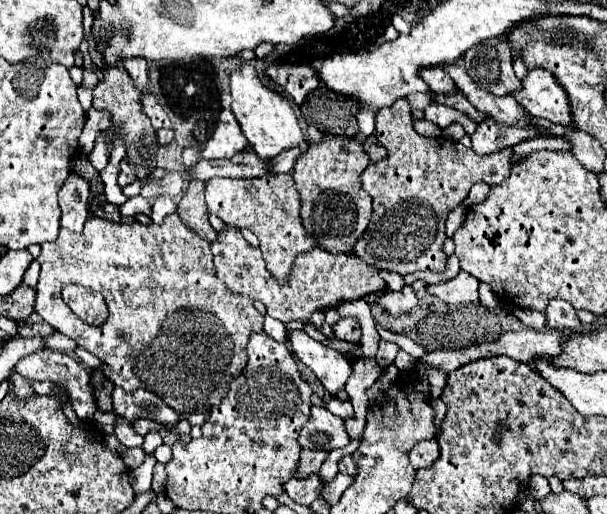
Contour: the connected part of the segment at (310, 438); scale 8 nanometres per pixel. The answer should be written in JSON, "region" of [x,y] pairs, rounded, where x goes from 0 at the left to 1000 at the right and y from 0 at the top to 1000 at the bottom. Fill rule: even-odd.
{"region":[[[512,792],[509,819],[496,831],[493,866],[499,874],[558,874],[575,866],[572,839],[565,835],[565,815],[552,811],[535,792]]]}

